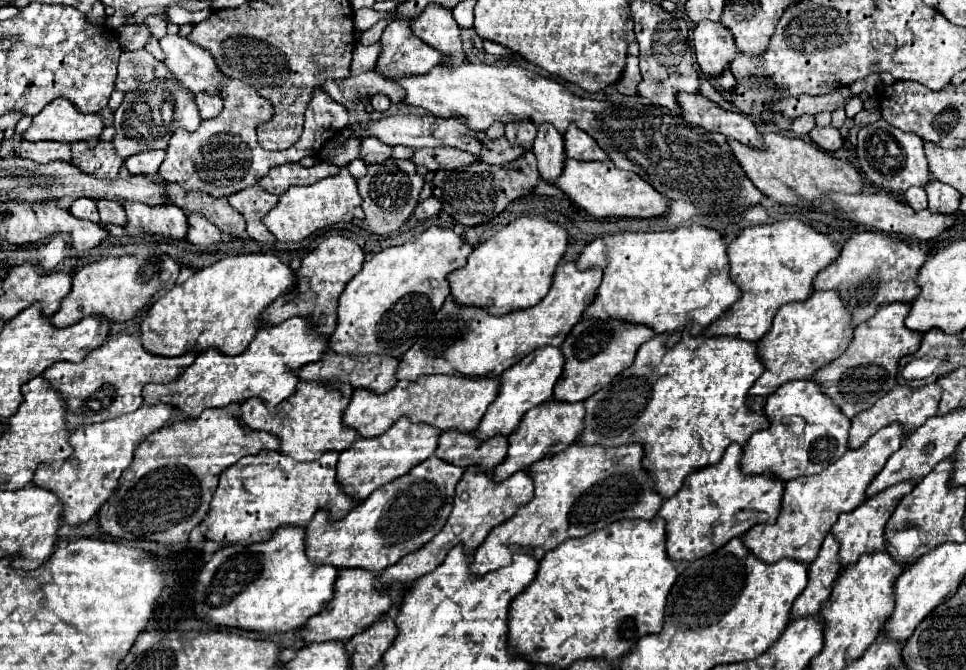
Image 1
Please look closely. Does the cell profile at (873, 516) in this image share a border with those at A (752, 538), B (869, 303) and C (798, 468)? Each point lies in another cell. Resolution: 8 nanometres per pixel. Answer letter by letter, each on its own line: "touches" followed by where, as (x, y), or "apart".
A: touches (847, 511)
B: apart
C: apart

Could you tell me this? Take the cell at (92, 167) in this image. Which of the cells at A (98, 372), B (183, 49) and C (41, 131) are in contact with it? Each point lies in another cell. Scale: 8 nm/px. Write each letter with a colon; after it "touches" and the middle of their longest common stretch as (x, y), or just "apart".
A: apart
B: apart
C: touches (86, 141)

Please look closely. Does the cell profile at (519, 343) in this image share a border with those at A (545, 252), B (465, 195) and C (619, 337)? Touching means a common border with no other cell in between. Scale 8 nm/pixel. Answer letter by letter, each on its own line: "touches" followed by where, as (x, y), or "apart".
A: touches (512, 309)
B: apart
C: touches (569, 332)

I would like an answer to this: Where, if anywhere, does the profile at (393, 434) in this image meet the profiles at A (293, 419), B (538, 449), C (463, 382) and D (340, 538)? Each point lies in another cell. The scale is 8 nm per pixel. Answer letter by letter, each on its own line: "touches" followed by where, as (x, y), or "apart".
A: touches (349, 446)
B: apart
C: touches (397, 420)
D: touches (395, 478)

